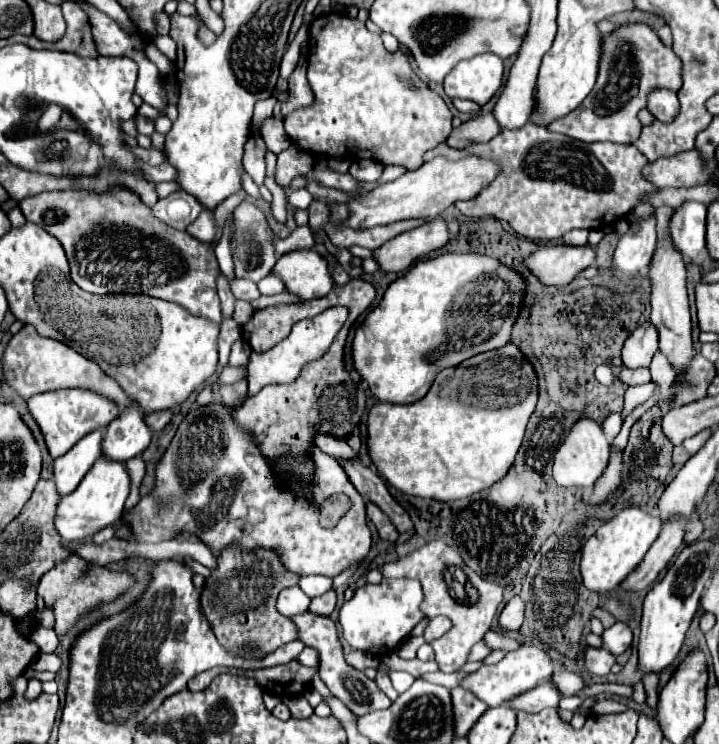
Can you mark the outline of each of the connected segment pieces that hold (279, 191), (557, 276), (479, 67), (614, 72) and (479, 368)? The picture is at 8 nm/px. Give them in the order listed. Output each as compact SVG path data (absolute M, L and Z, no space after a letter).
M266 177L264 180L264 185L272 192L273 200L271 202L271 210L276 220L284 224L287 221L286 212L286 192L280 186L275 184L274 179Z
M549 246L531 254L527 268L549 286L565 286L585 268L597 262L597 250L591 246Z
M489 52L463 60L445 78L445 94L449 98L467 98L483 106L501 88L503 72L503 60Z
M647 24L619 26L617 32L605 36L603 50L603 62L595 90L591 90L581 108L575 108L571 114L557 118L547 126L547 130L565 134L579 142L633 144L635 138L639 138L639 130L643 128L637 120L637 112L645 108L647 94L655 86L667 86L675 92L681 88L681 60L673 50L661 44L657 34Z
M507 344L477 354L455 368L443 370L427 396L415 404L375 404L367 418L369 456L387 482L405 494L435 500L467 498L505 478L523 444L527 422L537 406L537 396L537 372L519 346Z

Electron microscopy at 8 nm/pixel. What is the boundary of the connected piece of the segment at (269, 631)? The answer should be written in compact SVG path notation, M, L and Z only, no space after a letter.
M231 542L223 548L223 554L217 556L217 566L205 578L201 590L201 612L221 645L231 654L241 649L242 654L256 656L256 644L265 652L271 652L279 646L298 639L298 629L293 620L281 616L275 608L277 596L281 590L299 584L299 574L293 574L285 568L277 550L255 548L239 550L241 546Z

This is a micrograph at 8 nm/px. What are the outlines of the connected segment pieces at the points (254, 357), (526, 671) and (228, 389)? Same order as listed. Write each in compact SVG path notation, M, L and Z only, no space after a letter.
M333 306L333 308L317 314L315 318L307 318L307 320L297 322L293 326L291 334L283 342L279 342L275 348L271 348L267 352L253 352L249 358L249 380L247 380L249 382L249 396L267 384L292 383L299 376L299 372L303 370L303 366L319 360L329 350L329 346L333 344L333 340L339 334L339 330L343 328L347 316L349 316L347 308Z
M521 644L517 650L509 652L501 662L495 666L483 666L477 672L473 672L461 686L469 688L477 698L487 702L487 706L501 706L509 704L513 698L537 688L543 682L549 682L553 676L553 662L547 654L547 650L539 644Z
M239 382L235 386L223 386L221 396L227 402L227 406L235 406L235 404L239 404L239 402L243 402L247 398L247 384Z

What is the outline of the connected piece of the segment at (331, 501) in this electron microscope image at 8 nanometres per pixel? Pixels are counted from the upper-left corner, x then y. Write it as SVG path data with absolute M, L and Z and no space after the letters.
M329 496L317 508L319 508L320 524L325 528L333 528L351 508L351 500L347 496Z

